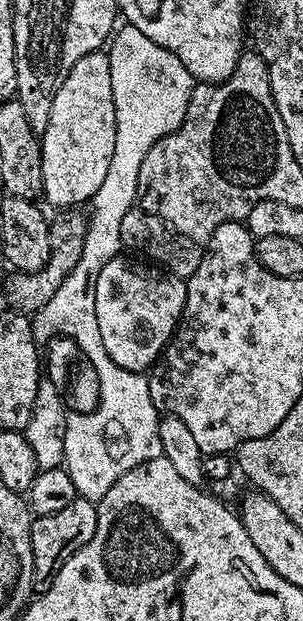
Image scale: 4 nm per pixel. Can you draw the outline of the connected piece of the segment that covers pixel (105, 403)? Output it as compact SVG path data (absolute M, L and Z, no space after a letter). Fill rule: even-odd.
M127 25L121 26L111 36L106 47L110 61L110 89L114 89L114 117L116 118L116 132L114 133L114 154L110 156L110 169L106 172L106 181L98 185L98 193L94 193L90 200L90 208L86 218L88 228L82 245L82 257L78 257L78 265L62 281L58 293L42 305L40 311L31 316L32 333L41 340L48 341L53 337L67 337L73 339L90 357L90 365L98 372L98 385L100 386L100 403L95 411L88 415L79 416L80 423L73 422L65 435L65 453L62 466L70 473L70 481L74 481L74 489L81 499L98 501L134 465L142 465L142 461L150 461L162 455L162 440L158 437L158 425L162 418L161 412L156 410L154 401L150 401L150 385L147 374L139 371L127 371L122 365L114 365L110 361L110 353L106 353L106 345L102 345L102 333L98 333L98 313L94 309L94 285L98 281L98 273L102 273L106 261L115 255L121 254L122 244L122 217L126 217L128 210L134 205L138 193L138 169L142 169L142 161L146 161L146 153L162 141L170 133L174 133L182 125L186 117L186 109L190 105L194 80L192 74L174 57L174 53L161 51L157 43L152 43L146 33Z

